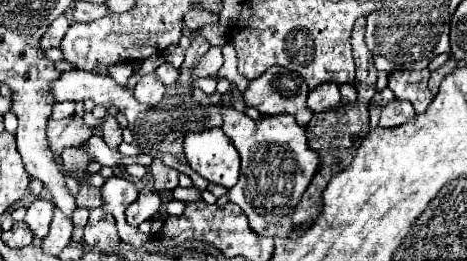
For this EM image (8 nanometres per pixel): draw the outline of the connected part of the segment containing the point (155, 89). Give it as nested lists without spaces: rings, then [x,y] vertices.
[[[147,73],[137,81],[133,93],[135,93],[137,101],[147,103],[147,105],[157,105],[165,95],[165,87],[161,85],[161,81],[157,79],[155,73]]]

